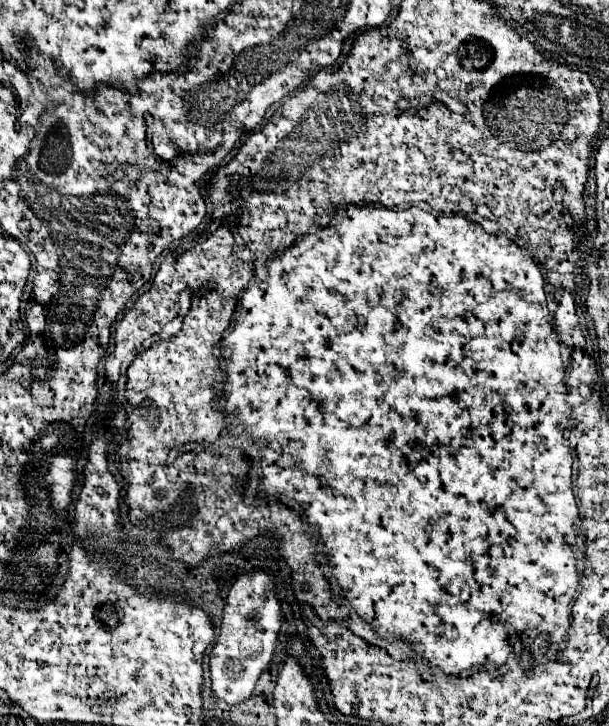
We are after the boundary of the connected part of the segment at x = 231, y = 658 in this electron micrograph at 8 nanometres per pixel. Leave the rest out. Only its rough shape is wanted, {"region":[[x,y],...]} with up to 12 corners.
{"region":[[272,577],[236,579],[210,653],[212,691],[252,695],[282,611]]}

